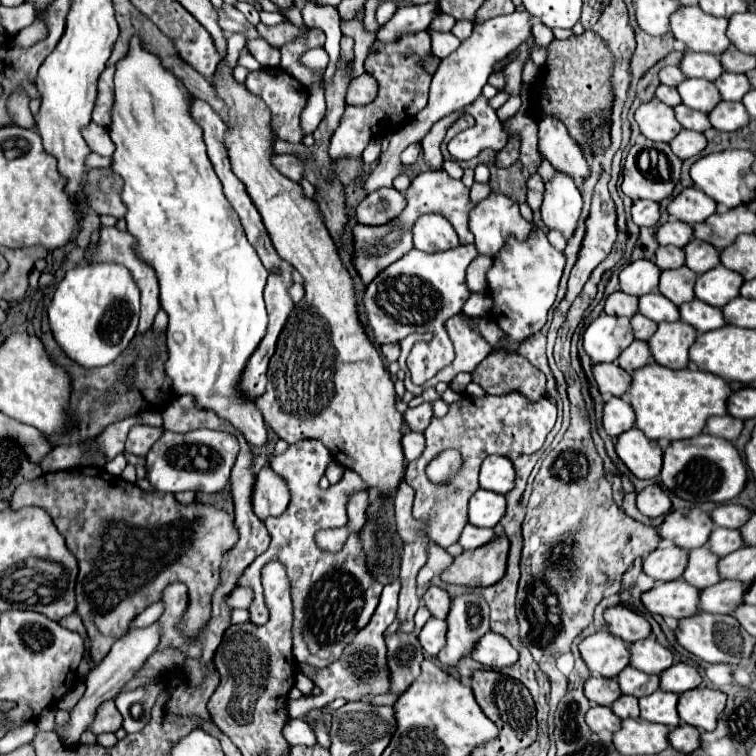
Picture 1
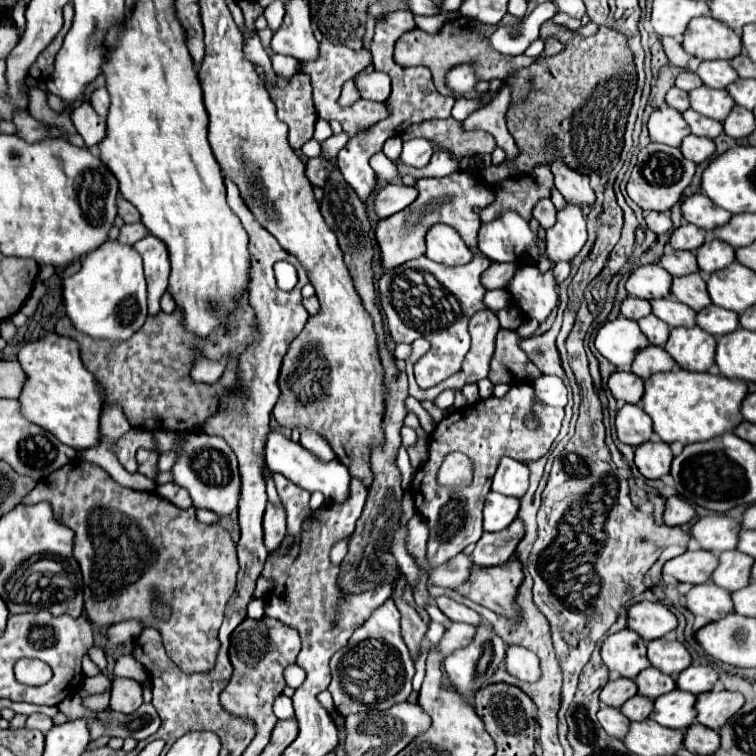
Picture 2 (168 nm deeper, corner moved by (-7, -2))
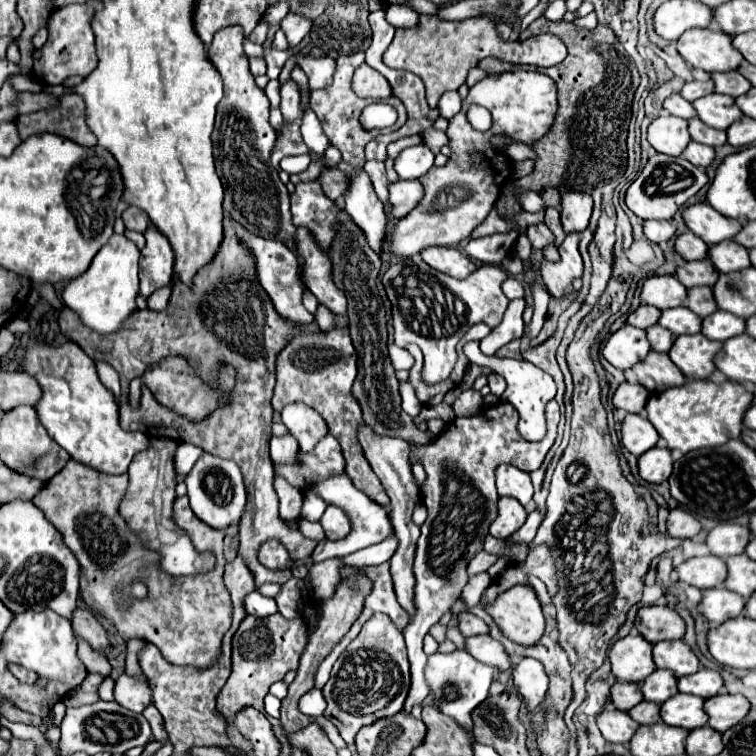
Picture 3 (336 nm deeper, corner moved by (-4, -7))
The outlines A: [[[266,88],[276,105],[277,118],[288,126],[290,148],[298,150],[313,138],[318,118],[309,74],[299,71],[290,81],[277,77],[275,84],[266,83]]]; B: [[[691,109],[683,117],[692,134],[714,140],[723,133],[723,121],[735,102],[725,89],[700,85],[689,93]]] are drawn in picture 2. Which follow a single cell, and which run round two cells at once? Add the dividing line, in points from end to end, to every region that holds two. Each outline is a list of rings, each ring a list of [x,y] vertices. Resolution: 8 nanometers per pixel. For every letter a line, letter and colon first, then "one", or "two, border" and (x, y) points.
A: one
B: two, border (690, 109), (717, 119), (722, 123)

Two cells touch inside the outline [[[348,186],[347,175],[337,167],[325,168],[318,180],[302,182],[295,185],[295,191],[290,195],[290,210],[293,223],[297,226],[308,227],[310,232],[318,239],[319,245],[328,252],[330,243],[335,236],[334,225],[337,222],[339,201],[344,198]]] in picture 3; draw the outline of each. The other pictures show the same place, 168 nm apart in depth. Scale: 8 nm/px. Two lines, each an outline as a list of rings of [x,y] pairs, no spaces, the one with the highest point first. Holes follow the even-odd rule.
[[[337,167],[325,168],[319,175],[319,183],[325,195],[334,202],[339,203],[344,198],[348,186],[347,175]]]
[[[319,180],[295,185],[295,191],[290,195],[293,223],[308,227],[326,252],[335,236],[339,207],[339,203],[325,195]]]

